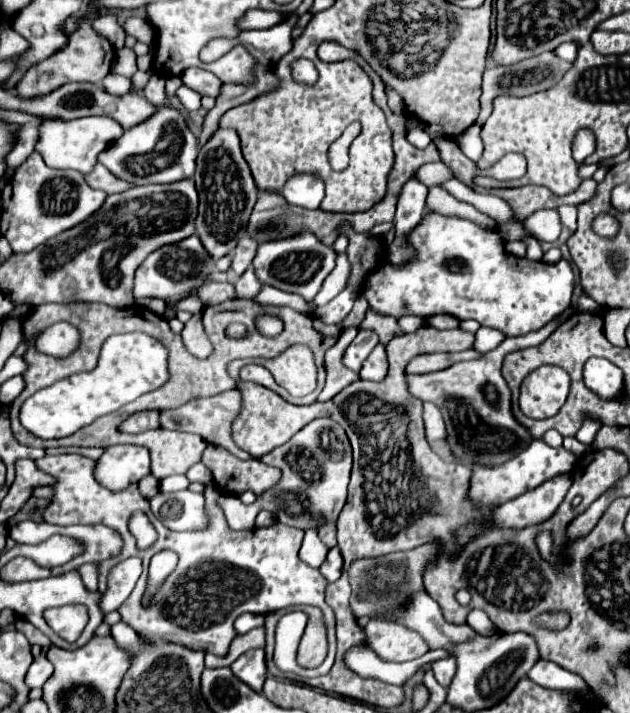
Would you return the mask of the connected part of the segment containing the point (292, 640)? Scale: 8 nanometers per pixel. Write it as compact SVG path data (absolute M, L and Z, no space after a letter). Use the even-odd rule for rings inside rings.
M302 611L286 613L278 621L273 660L280 671L290 671L290 673L296 673L300 677L320 677L320 675L326 675L332 669L336 643L328 643L328 657L324 659L324 663L320 667L316 667L316 669L300 667L296 662L297 649L306 623L308 623L308 615L302 613Z

